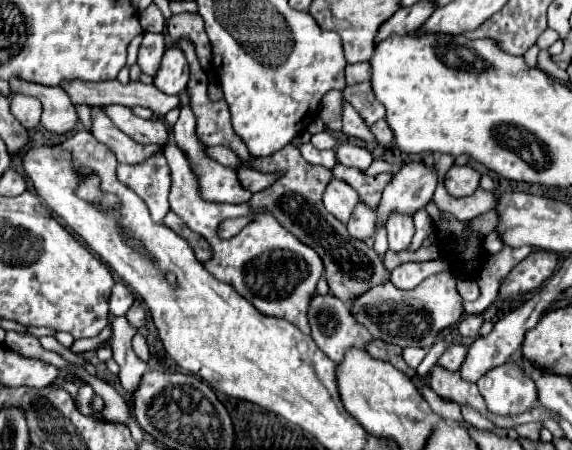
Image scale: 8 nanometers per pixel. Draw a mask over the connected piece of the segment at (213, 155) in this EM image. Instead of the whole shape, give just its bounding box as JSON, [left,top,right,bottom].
[205,146,241,168]

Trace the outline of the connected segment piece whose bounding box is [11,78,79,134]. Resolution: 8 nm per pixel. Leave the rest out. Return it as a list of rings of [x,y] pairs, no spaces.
[[[15,78],[11,80],[11,88],[17,94],[29,94],[39,98],[39,102],[43,104],[41,126],[45,130],[53,134],[65,134],[77,126],[79,122],[77,110],[61,86],[39,86],[39,84],[29,84]]]

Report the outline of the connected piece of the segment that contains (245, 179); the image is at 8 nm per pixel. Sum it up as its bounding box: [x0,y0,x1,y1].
[239,166,277,192]

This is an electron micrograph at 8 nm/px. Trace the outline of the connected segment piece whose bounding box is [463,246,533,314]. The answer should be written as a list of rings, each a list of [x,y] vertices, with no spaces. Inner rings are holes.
[[[505,246],[501,252],[487,256],[485,266],[481,268],[481,272],[475,278],[480,288],[481,296],[475,302],[465,302],[463,300],[463,314],[481,314],[497,298],[501,278],[507,276],[507,272],[517,262],[521,262],[525,256],[529,256],[531,252],[533,252],[531,246],[523,246],[523,248]]]

